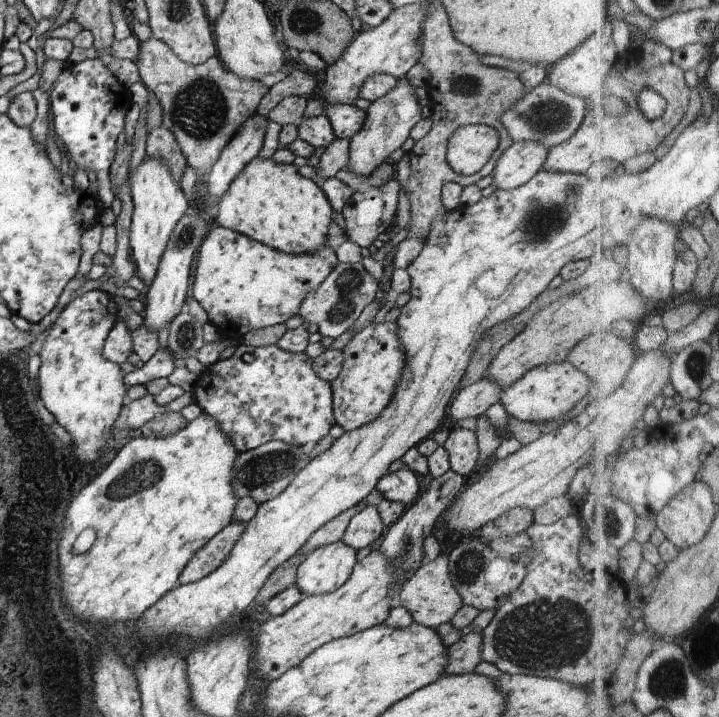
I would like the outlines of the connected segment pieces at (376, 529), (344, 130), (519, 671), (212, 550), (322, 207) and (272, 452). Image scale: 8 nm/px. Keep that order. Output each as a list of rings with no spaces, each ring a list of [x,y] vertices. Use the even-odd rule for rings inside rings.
[[[366,505],[348,524],[341,538],[346,546],[359,551],[366,546],[376,546],[386,532],[377,507]]]
[[[326,104],[324,114],[330,120],[334,134],[338,138],[350,140],[360,132],[366,120],[366,111],[352,104]]]
[[[560,518],[549,525],[532,525],[527,534],[535,548],[532,562],[526,566],[526,576],[522,584],[508,596],[498,608],[491,622],[482,632],[482,661],[494,664],[498,670],[509,675],[534,675],[556,678],[574,686],[588,688],[590,684],[606,685],[619,672],[634,637],[636,620],[630,614],[631,598],[629,584],[620,574],[616,578],[598,578],[586,574],[576,560],[578,540],[582,536],[583,525],[573,518]]]
[[[233,520],[228,523],[210,542],[207,542],[200,550],[197,550],[190,559],[190,562],[180,573],[180,584],[187,585],[198,582],[201,578],[212,574],[213,570],[218,570],[222,562],[228,558],[232,547],[244,532],[244,524]]]
[[[259,156],[248,162],[236,178],[232,178],[228,192],[220,198],[216,210],[216,216],[212,219],[214,224],[235,230],[286,254],[312,254],[327,246],[328,226],[336,213],[322,188],[302,175],[294,164],[280,164],[274,162],[273,157],[264,159]]]
[[[280,440],[268,441],[256,448],[238,454],[234,468],[232,468],[232,490],[236,498],[253,498],[258,504],[268,502],[276,496],[280,496],[294,476],[304,470],[304,466],[312,462],[310,453],[306,454],[306,446],[296,446],[296,444],[286,444]]]

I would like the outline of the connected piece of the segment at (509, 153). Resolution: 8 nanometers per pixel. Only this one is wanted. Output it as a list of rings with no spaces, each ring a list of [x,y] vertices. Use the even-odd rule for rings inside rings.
[[[518,140],[500,155],[491,173],[497,190],[514,190],[543,169],[550,148],[538,140]]]

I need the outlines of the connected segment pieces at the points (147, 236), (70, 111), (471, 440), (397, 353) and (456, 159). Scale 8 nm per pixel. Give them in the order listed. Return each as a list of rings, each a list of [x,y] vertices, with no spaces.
[[[144,156],[140,166],[136,166],[134,174],[129,176],[129,185],[133,198],[133,215],[129,234],[131,254],[136,264],[136,275],[145,282],[145,289],[147,289],[156,276],[160,258],[168,246],[174,226],[190,210],[191,202],[186,200],[180,183],[172,178],[168,166],[152,156]]]
[[[90,58],[66,67],[50,91],[50,112],[58,140],[70,154],[71,164],[92,170],[99,182],[98,196],[104,208],[111,207],[115,192],[109,170],[117,152],[117,140],[124,130],[124,116],[129,109],[129,91],[104,66],[100,58]]]
[[[459,426],[450,432],[443,447],[449,454],[451,469],[456,474],[472,477],[476,473],[480,448],[474,431]]]
[[[370,323],[342,349],[344,364],[340,376],[330,381],[335,422],[345,432],[374,422],[388,406],[402,378],[406,356],[398,338],[398,324]]]
[[[480,123],[454,130],[447,144],[447,161],[456,174],[476,174],[492,158],[500,144],[498,130]]]

